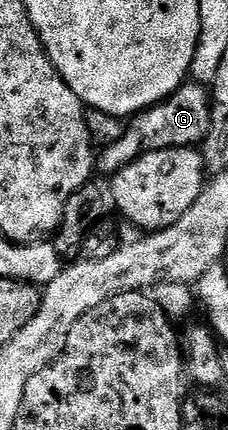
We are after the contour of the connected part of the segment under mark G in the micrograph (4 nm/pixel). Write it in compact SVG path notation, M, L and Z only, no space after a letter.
M185 83L176 89L164 101L160 101L156 105L152 105L148 109L143 109L141 113L135 114L131 118L130 124L125 128L122 139L118 139L118 143L110 143L103 146L99 150L96 158L96 169L99 172L114 175L118 171L122 171L130 163L134 163L142 155L146 155L150 151L166 151L167 149L190 149L193 147L203 146L206 135L212 129L212 95L211 92L203 84Z

